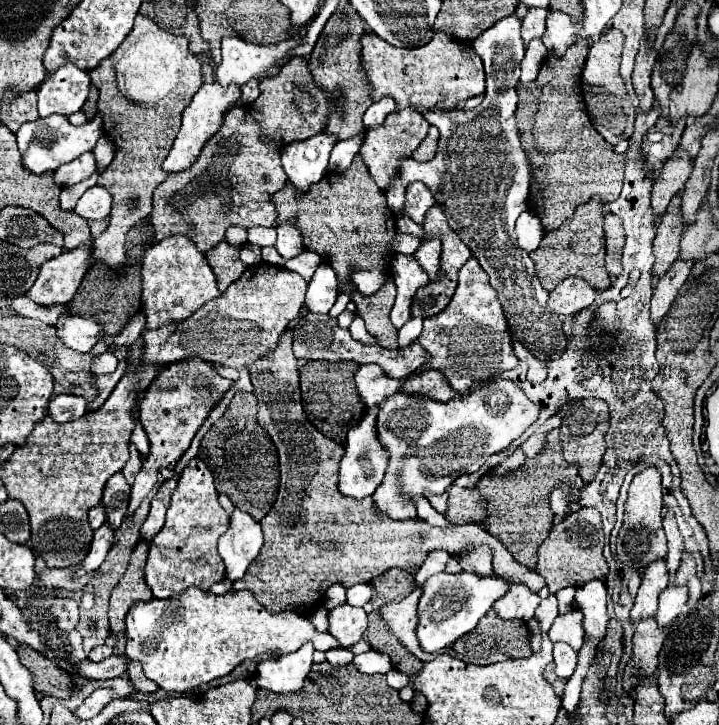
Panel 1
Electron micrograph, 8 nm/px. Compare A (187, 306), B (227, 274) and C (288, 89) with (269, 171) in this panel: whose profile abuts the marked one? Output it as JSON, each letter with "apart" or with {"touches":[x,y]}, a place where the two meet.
{"A":{"touches":[187,237]},"B":{"touches":[214,246]},"C":{"touches":[261,128]}}

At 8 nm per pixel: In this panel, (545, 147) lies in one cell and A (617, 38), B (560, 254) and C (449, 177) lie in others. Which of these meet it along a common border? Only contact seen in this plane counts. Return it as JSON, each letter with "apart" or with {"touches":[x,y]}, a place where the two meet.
{"A":{"touches":[585,104]},"B":{"touches":[576,207]},"C":{"touches":[522,145]}}

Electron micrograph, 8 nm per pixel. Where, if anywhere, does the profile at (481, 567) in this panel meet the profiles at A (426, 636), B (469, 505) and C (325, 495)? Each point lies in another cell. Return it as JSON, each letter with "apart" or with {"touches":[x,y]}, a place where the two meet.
{"A":{"touches":[476,573]},"B":"apart","C":{"touches":[488,546]}}

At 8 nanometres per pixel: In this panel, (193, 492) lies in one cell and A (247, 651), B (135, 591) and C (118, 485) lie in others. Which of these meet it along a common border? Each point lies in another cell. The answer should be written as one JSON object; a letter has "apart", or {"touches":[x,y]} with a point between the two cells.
{"A":{"touches":[182,592]},"B":{"touches":[144,572]},"C":"apart"}

